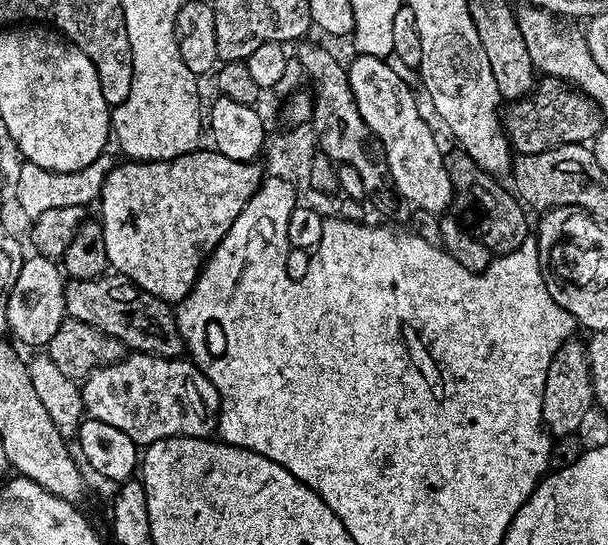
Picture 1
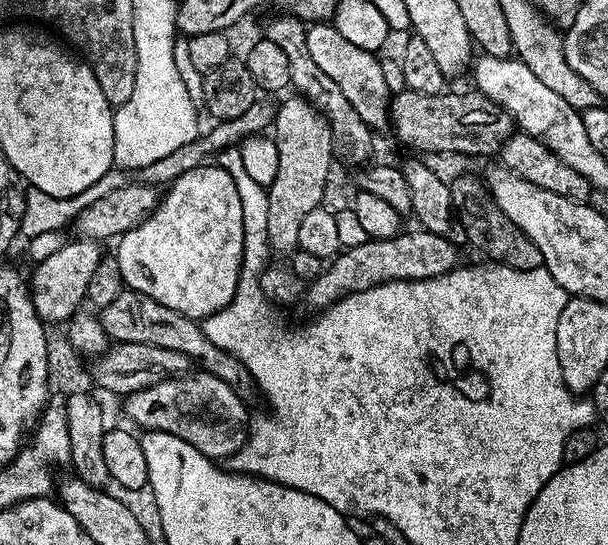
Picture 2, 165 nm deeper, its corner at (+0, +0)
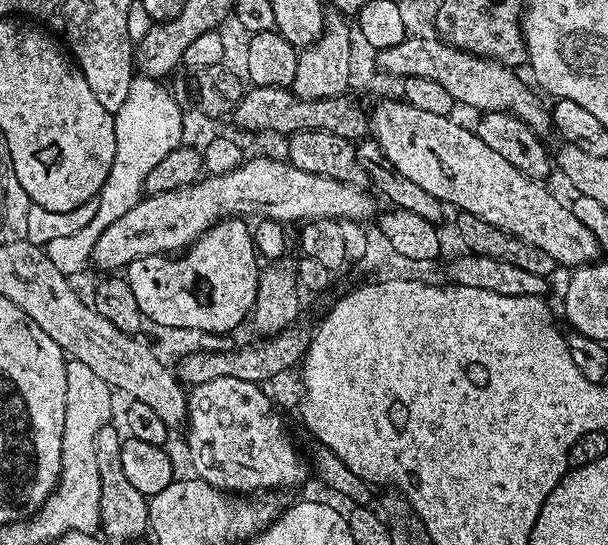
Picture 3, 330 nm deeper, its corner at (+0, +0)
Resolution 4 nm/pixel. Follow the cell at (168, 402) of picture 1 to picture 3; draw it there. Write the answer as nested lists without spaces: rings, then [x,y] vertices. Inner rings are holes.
[[[214,378],[214,382],[202,382],[195,385],[188,392],[188,419],[186,421],[186,429],[188,428],[188,452],[192,455],[192,468],[197,477],[206,481],[210,486],[219,488],[222,492],[229,494],[263,494],[273,490],[287,490],[292,488],[295,484],[303,482],[307,476],[310,476],[310,468],[300,461],[300,456],[296,453],[296,448],[292,445],[292,440],[288,437],[288,428],[284,425],[281,409],[272,404],[270,398],[266,398],[260,384],[255,384],[249,380],[242,378]]]

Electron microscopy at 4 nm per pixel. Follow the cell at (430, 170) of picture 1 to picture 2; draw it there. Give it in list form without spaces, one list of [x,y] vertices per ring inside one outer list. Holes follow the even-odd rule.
[[[321,22],[308,28],[306,48],[310,50],[310,58],[318,62],[322,74],[330,74],[330,78],[334,78],[338,90],[346,94],[346,102],[350,102],[350,106],[358,110],[358,118],[362,118],[362,122],[366,122],[373,130],[389,127],[390,93],[385,75],[382,74],[381,58],[377,53],[358,50],[358,46],[346,42],[346,38],[338,34],[331,22]]]

